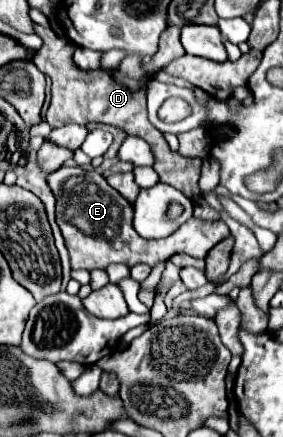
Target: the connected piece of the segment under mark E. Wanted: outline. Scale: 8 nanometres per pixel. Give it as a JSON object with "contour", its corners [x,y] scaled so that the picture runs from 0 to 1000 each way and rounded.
{"contour":[[[208,384],[166,403],[166,421],[201,458],[201,513],[230,545],[230,568],[244,577],[258,618],[378,613],[399,600],[435,600],[456,613],[491,600],[548,609],[569,595],[597,595],[625,577],[724,590],[760,558],[809,540],[809,522],[788,503],[717,508],[703,499],[675,499],[590,545],[505,549],[470,522],[470,471],[449,467],[420,439],[392,435],[378,412],[343,389]]]}

